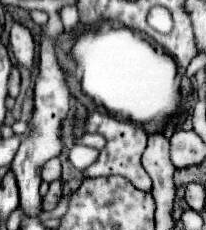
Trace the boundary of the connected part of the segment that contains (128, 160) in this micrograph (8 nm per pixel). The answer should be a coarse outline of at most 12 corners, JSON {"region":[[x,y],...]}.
{"region":[[88,112],[84,132],[106,146],[82,170],[86,178],[124,176],[138,190],[152,180],[140,164],[146,130]]}

